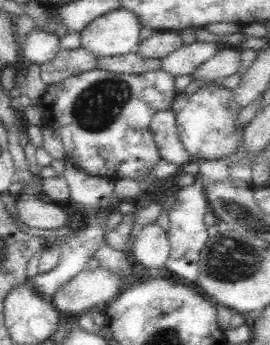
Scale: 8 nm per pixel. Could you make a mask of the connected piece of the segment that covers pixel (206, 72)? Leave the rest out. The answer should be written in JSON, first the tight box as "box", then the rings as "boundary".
{"box":[191,46,241,81],"boundary":[[[224,46],[212,59],[196,66],[191,76],[195,79],[216,81],[221,77],[237,73],[241,63],[240,50],[237,47]]]}

